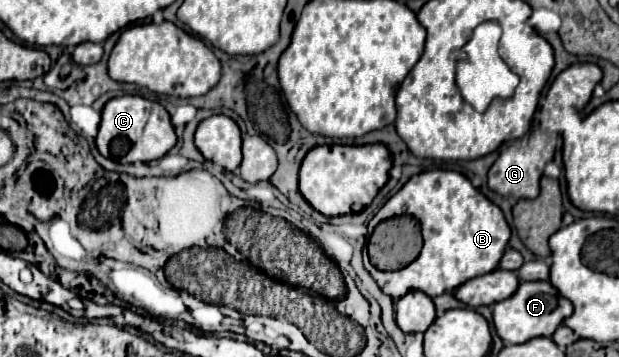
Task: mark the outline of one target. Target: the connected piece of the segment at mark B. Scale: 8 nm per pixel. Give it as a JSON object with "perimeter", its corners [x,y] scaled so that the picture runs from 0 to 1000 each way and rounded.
{"perimeter":[[[709,473],[667,490],[598,616],[595,647],[603,650],[612,625],[648,597],[661,597],[680,619],[683,697],[674,731],[654,754],[645,754],[641,765],[616,765],[599,739],[593,703],[586,703],[590,754],[609,787],[616,815],[635,838],[648,838],[654,821],[670,810],[693,832],[732,821],[751,787],[800,759],[826,664],[813,591],[738,479]]]}

